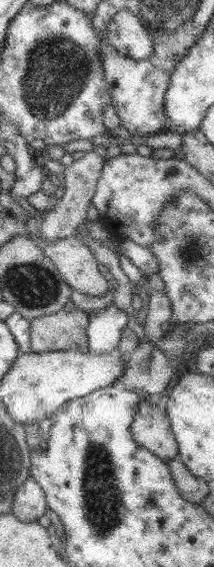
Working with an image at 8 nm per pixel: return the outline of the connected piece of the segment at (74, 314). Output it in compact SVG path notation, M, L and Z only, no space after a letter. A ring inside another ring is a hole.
M72 301L67 302L58 312L31 319L30 326L30 348L36 353L63 350L86 351L89 348L86 332L88 312L76 307Z

